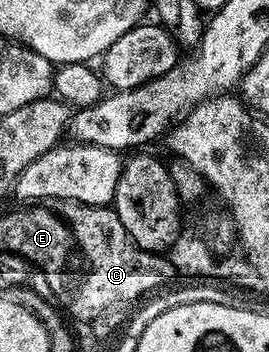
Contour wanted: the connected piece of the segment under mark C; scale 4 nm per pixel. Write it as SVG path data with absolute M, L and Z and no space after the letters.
M60 200L57 201L56 211L70 225L75 243L86 248L93 263L93 275L89 283L86 283L82 295L73 301L68 310L69 315L75 316L75 321L94 322L98 315L109 313L117 304L126 304L129 300L141 301L147 294L165 289L173 281L176 275L173 262L165 255L138 247L128 230L124 230L124 222L120 222L113 207Z

